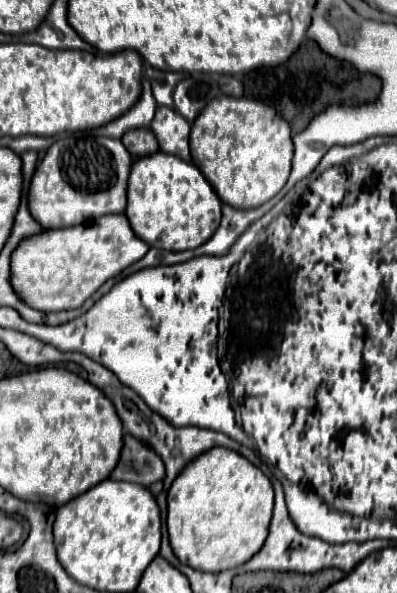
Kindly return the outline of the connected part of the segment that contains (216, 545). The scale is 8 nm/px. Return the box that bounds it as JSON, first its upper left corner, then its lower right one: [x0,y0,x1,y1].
[167,448,273,574]

